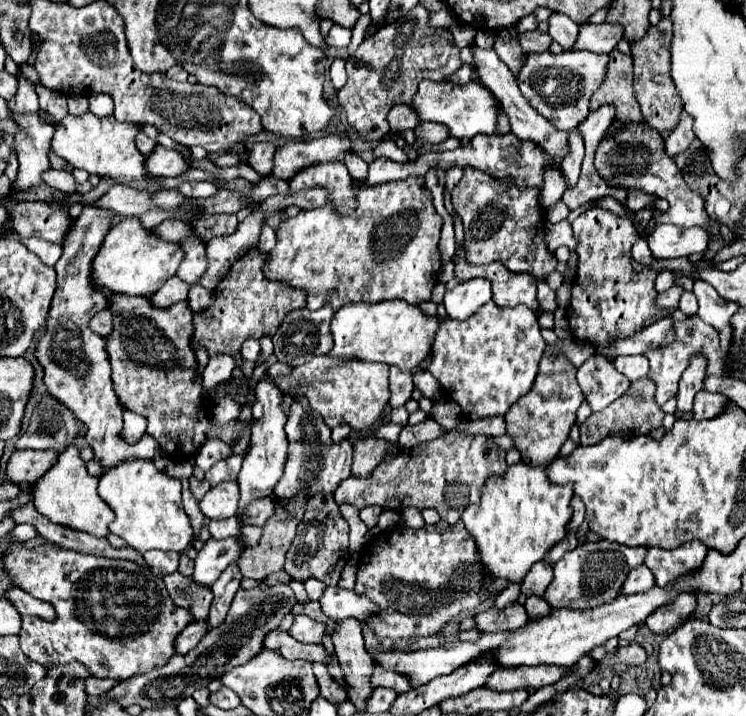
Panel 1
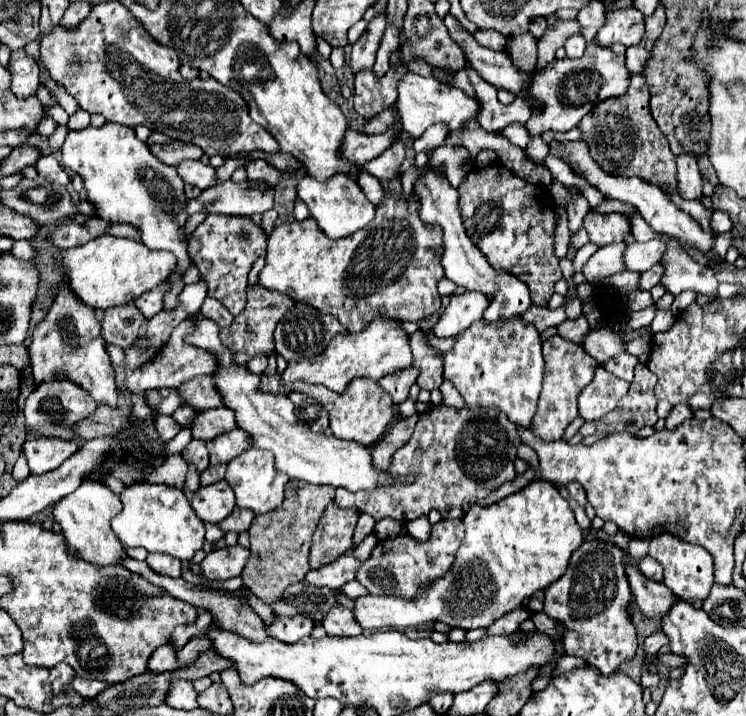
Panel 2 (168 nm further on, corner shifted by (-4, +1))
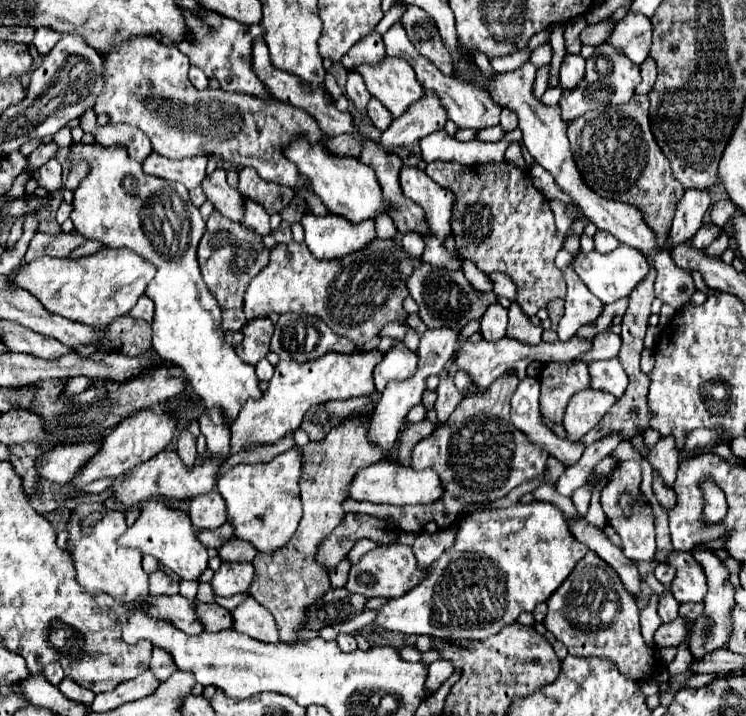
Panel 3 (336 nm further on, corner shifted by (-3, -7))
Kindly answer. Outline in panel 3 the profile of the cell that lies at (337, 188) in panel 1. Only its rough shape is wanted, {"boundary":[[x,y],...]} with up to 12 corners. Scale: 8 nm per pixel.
{"boundary":[[342,216],[302,218],[318,260],[344,258],[374,240],[374,222]]}

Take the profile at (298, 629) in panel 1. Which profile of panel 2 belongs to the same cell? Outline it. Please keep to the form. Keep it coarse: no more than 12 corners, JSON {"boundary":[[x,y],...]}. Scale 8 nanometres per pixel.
{"boundary":[[275,616],[267,628],[273,638],[295,644],[309,636],[313,620],[307,616]]}

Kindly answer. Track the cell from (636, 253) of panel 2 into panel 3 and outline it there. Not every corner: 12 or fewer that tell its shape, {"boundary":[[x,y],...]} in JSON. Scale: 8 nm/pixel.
{"boundary":[[580,252],[574,272],[604,304],[646,278],[642,252]]}

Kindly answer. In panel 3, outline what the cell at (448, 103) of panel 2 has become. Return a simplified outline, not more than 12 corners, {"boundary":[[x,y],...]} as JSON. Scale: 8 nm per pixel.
{"boundary":[[406,60],[350,70],[394,118],[424,92]]}

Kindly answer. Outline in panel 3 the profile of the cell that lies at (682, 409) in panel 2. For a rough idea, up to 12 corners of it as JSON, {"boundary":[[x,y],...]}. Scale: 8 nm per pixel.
{"boundary":[[658,440],[648,462],[674,488],[680,452],[672,440]]}

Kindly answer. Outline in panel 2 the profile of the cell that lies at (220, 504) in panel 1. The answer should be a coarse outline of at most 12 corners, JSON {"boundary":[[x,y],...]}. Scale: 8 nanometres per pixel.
{"boundary":[[227,480],[201,486],[191,506],[203,522],[219,524],[233,512]]}

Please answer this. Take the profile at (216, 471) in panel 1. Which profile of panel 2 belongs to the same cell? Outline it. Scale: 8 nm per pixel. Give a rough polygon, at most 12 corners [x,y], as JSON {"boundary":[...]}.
{"boundary":[[241,428],[211,442],[209,466],[227,464],[253,448]]}

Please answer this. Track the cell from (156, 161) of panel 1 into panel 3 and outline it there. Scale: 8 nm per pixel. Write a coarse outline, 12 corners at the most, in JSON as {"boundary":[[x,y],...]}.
{"boundary":[[226,170],[206,176],[202,188],[232,222],[244,218],[244,198],[226,182]]}

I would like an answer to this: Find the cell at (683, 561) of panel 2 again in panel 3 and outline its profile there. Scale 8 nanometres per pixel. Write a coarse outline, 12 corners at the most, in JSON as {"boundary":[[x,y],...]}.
{"boundary":[[674,550],[668,562],[676,568],[670,586],[682,602],[702,602],[706,576],[688,552]]}

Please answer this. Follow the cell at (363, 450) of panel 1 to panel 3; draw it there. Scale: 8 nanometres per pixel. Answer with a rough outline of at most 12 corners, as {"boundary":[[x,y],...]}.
{"boundary":[[430,420],[402,430],[398,464],[410,466],[412,448],[428,438],[436,424]]}

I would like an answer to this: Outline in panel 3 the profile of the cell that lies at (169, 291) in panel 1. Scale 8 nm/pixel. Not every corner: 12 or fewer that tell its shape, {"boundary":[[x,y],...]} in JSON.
{"boundary":[[142,296],[130,310],[132,318],[150,322],[154,316],[154,302]]}

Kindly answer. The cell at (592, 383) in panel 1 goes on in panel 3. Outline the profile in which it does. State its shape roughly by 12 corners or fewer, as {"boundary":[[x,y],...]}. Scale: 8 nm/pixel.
{"boundary":[[580,390],[564,414],[570,442],[590,432],[616,402],[610,394]]}

